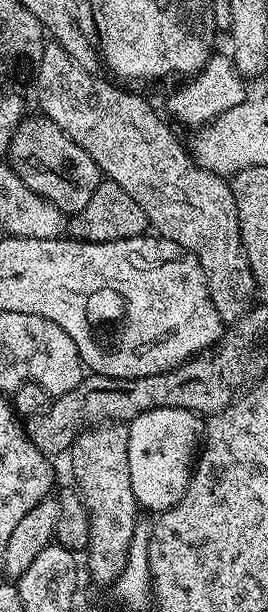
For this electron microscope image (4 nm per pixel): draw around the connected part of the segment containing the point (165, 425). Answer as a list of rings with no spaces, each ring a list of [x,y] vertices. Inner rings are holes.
[[[153,408],[149,412],[141,412],[127,426],[129,432],[129,481],[133,483],[133,496],[144,511],[162,512],[173,508],[181,496],[185,496],[185,488],[191,479],[193,463],[201,446],[201,418],[192,410],[185,408]]]

